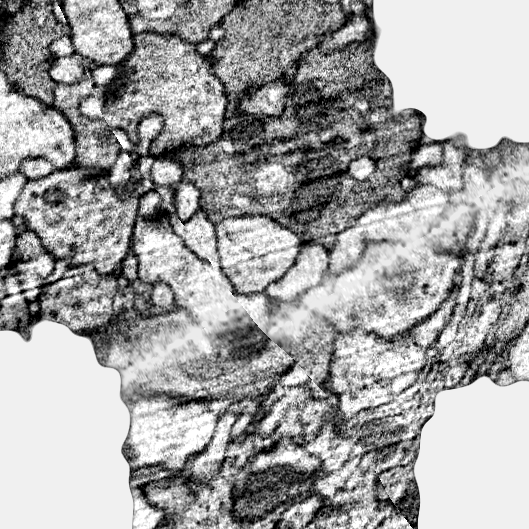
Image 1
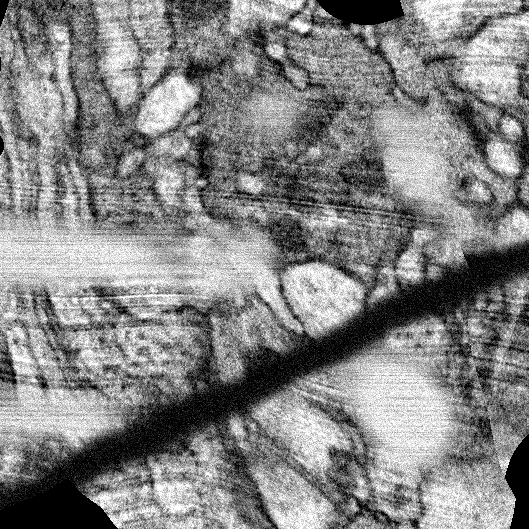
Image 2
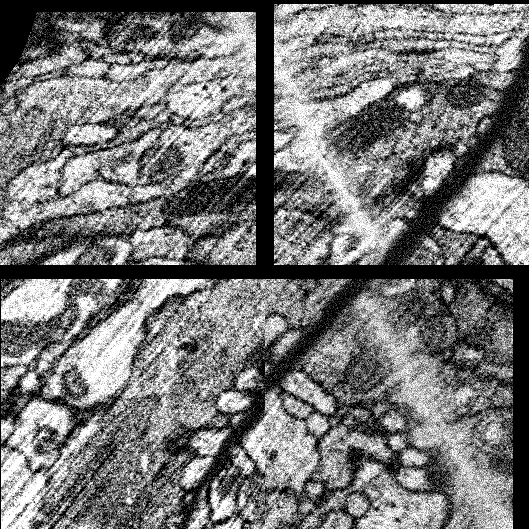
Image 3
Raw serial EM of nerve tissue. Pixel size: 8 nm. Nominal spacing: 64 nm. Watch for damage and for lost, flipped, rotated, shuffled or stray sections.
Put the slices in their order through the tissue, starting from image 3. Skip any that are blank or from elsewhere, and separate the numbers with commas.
3, 2, 1

